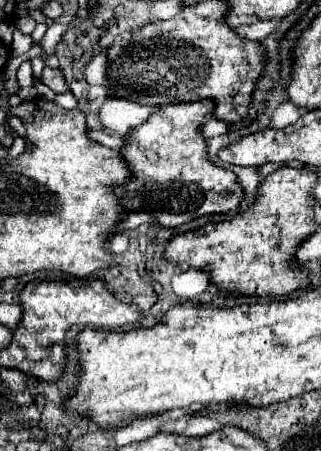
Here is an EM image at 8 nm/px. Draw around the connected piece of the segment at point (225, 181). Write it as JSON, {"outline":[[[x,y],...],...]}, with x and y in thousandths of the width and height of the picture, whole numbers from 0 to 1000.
{"outline":[[[629,220],[617,228],[555,228],[555,233],[517,233],[492,246],[480,246],[442,277],[417,282],[386,299],[386,317],[368,339],[380,353],[393,353],[393,366],[405,370],[405,397],[380,410],[355,410],[349,428],[380,450],[380,459],[405,472],[467,472],[480,477],[486,499],[498,503],[555,503],[567,494],[586,494],[598,486],[617,486],[629,477],[654,472],[704,472],[748,455],[754,424],[735,401],[735,388],[723,379],[704,379],[692,370],[660,366],[642,353],[642,317],[623,299],[623,277],[636,259],[654,255],[654,220]]]}

